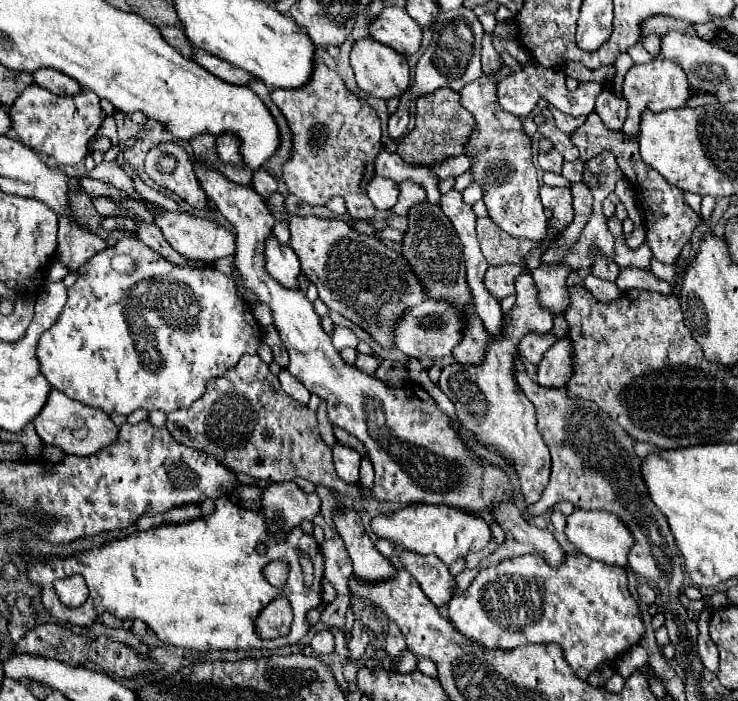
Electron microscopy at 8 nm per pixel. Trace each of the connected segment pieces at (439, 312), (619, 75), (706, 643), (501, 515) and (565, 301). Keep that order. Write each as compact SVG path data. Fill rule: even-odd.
M426 300L418 306L408 308L394 324L392 336L394 336L394 344L398 350L402 350L404 354L424 360L438 360L444 356L452 354L452 348L456 346L456 342L460 342L460 312L452 310L452 306L444 304L444 302L436 302L436 300Z
M624 52L617 57L616 62L614 64L616 74L613 79L614 91L616 92L617 96L622 96L624 76L629 70L629 68L633 65L634 62L632 58L630 58L628 53Z
M704 610L704 614L698 618L698 654L700 654L704 668L716 674L718 672L718 650L708 636L708 620L710 620L710 614Z
M508 504L504 508L500 508L494 514L494 518L502 526L508 542L506 542L506 546L502 546L494 554L490 554L486 560L482 560L478 570L482 570L484 566L490 566L490 564L496 564L496 562L500 562L504 558L530 554L530 552L538 554L540 558L546 558L546 562L554 564L554 566L558 566L564 560L566 552L556 542L552 532L550 530L540 530L540 528L528 524L520 516L520 512L518 512L518 508L514 504Z
M542 264L532 270L532 278L538 290L538 304L552 314L564 312L570 302L566 274L568 270L560 264Z

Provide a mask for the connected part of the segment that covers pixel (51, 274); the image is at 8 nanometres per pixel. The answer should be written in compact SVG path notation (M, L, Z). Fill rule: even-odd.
M52 260L48 264L48 270L46 270L46 280L48 282L60 282L66 278L66 274L68 274L68 268L62 266L58 260Z

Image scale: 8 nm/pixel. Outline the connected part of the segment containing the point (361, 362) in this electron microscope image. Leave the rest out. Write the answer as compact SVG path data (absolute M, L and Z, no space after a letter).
M358 354L354 364L356 364L356 368L364 370L366 374L374 374L376 368L378 368L378 360L374 356L364 356L364 354Z

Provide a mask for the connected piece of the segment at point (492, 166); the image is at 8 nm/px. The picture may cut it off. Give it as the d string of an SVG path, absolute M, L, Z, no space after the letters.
M480 76L472 84L460 90L462 106L476 118L476 130L468 146L468 156L474 156L472 172L474 182L484 186L484 204L488 206L490 218L516 240L544 242L550 238L548 218L540 202L540 184L536 180L536 168L532 164L530 138L522 132L520 118L504 114L496 98L496 84L488 76Z

